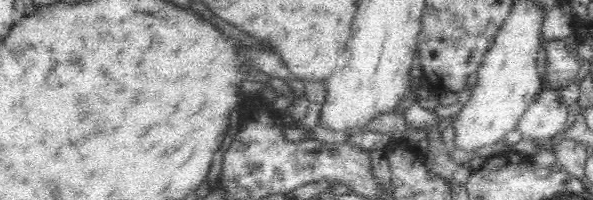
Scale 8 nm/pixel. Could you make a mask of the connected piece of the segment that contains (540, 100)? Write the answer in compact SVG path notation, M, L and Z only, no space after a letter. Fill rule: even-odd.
M543 88L519 117L516 129L525 139L532 139L540 145L548 144L563 132L567 117L567 106L559 100L557 92Z

